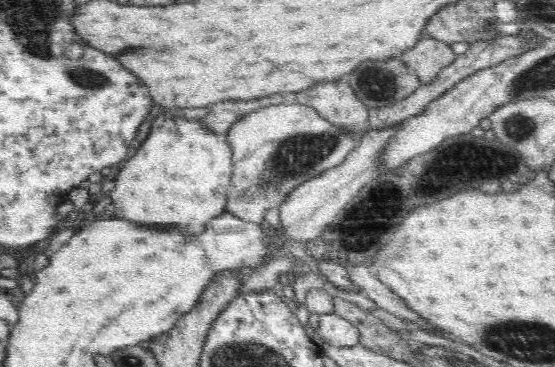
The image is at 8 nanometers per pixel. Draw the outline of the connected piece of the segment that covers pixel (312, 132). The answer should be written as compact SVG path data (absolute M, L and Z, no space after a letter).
M284 101L279 105L262 107L248 113L233 127L229 127L224 137L229 148L233 150L233 157L231 157L233 171L231 183L229 183L226 211L251 224L260 224L264 220L266 211L278 208L292 189L327 169L339 165L348 153L358 146L362 138L361 134L351 134L345 128L335 126L331 121L325 120L317 110L296 101Z

